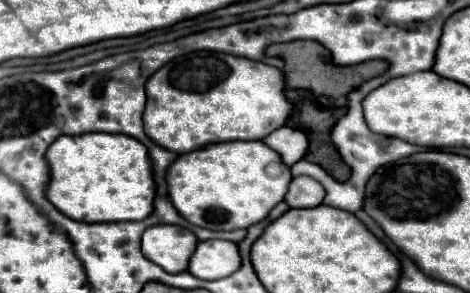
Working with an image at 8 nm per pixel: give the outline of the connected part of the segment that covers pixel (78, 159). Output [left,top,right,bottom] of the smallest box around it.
[46,133,156,223]

